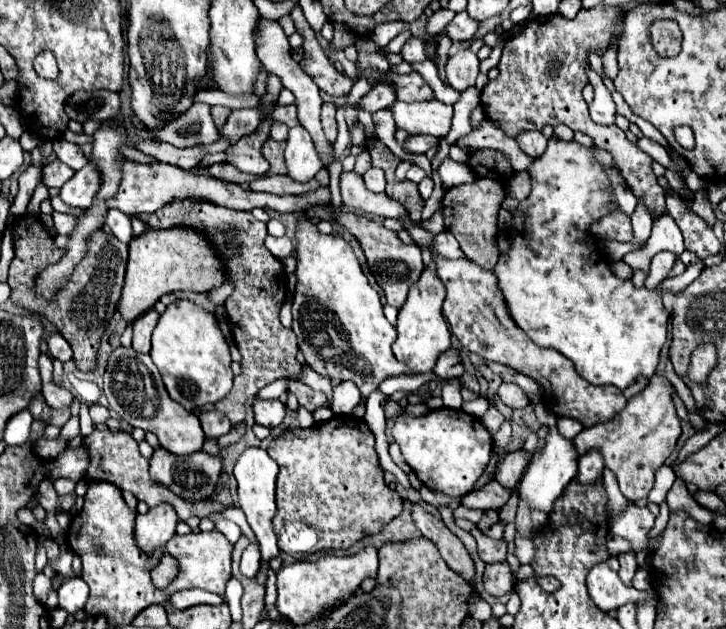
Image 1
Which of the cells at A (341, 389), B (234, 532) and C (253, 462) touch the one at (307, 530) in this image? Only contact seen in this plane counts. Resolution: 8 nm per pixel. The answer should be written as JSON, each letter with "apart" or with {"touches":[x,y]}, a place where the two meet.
{"A":{"touches":[343,414]},"B":"apart","C":{"touches":[275,498]}}

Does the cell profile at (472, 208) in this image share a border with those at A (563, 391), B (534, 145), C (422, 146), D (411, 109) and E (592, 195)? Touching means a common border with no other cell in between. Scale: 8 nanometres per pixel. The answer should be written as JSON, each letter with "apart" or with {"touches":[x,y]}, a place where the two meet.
{"A":{"touches":[478,264]},"B":"apart","C":"apart","D":"apart","E":{"touches":[497,259]}}

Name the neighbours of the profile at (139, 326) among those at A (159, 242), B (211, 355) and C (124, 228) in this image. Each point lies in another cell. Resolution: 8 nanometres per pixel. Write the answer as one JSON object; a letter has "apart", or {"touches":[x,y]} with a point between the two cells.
{"A":{"touches":[141,314]},"B":{"touches":[152,333]},"C":"apart"}

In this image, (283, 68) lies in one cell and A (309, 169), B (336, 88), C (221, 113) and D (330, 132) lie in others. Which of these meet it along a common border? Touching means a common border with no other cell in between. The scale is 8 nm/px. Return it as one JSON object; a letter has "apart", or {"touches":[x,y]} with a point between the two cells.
{"A":{"touches":[313,143]},"B":{"touches":[310,77]},"C":"apart","D":{"touches":[322,127]}}

